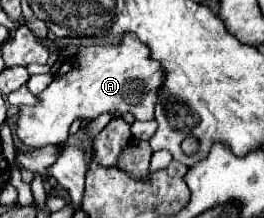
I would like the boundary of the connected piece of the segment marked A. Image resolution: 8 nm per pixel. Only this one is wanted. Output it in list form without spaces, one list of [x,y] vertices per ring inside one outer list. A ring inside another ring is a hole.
[[[127,34],[117,46],[87,46],[79,48],[75,62],[71,66],[61,66],[55,74],[55,80],[37,96],[39,102],[35,106],[21,106],[17,118],[17,138],[29,148],[45,148],[49,144],[63,144],[69,138],[69,128],[75,120],[95,120],[97,116],[109,110],[133,112],[137,120],[153,120],[153,102],[157,98],[157,90],[163,82],[163,70],[159,62],[149,58],[147,46],[143,46],[133,34]]]

